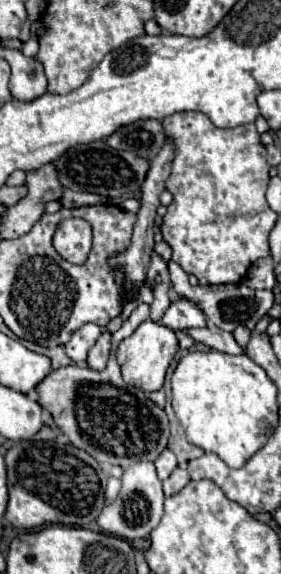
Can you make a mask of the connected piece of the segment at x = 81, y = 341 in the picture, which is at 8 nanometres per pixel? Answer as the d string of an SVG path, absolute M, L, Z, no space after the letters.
M94 323L82 325L82 327L72 335L72 339L64 345L66 355L68 355L72 361L76 361L76 363L84 361L86 355L88 355L88 351L90 351L90 347L94 347L94 343L96 343L96 339L98 339L100 335L102 335L102 329L100 329L98 325L94 325Z

